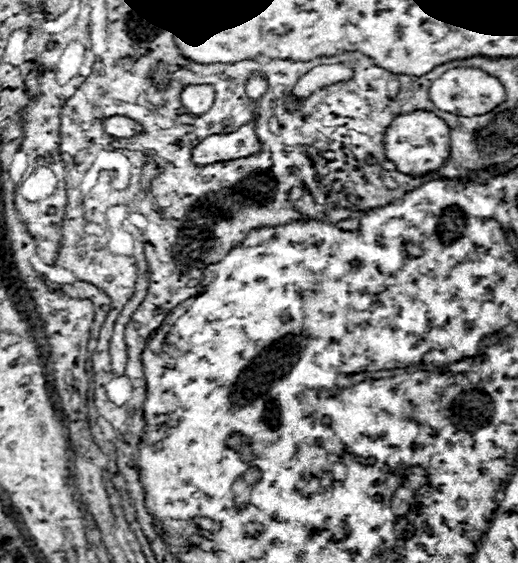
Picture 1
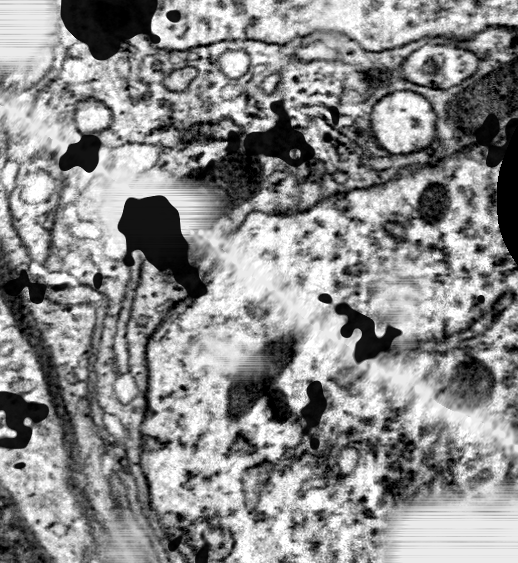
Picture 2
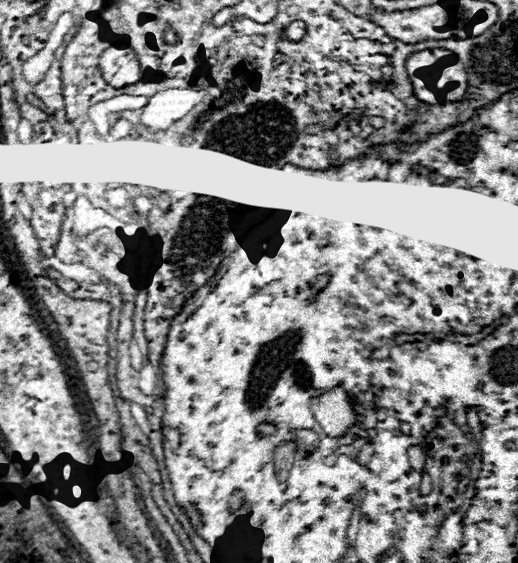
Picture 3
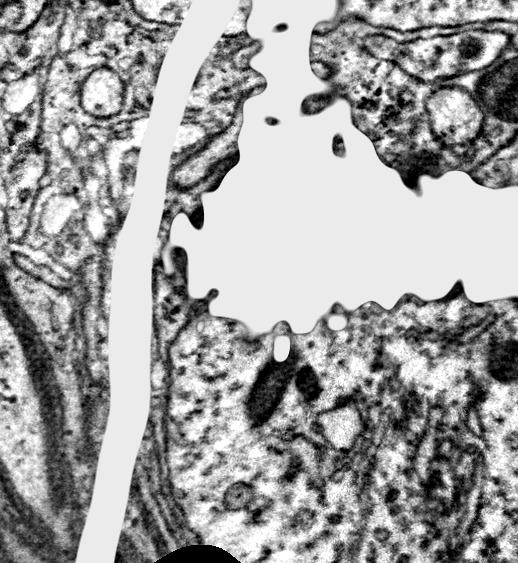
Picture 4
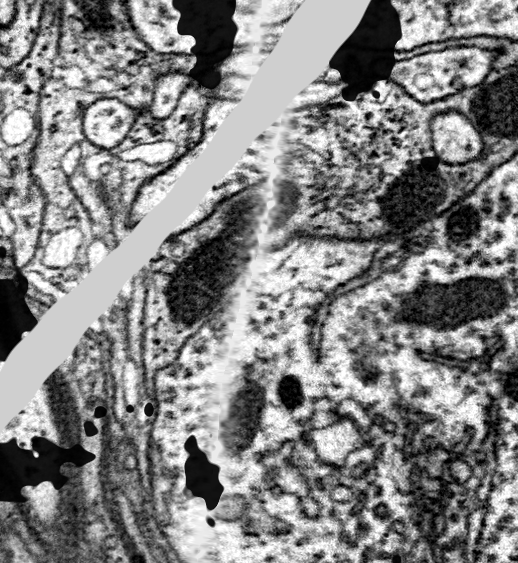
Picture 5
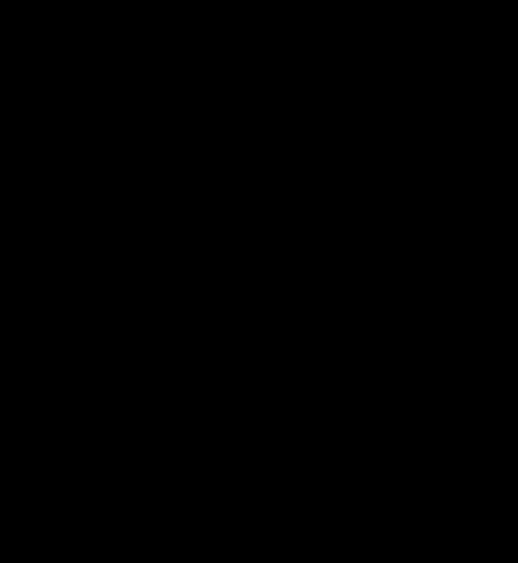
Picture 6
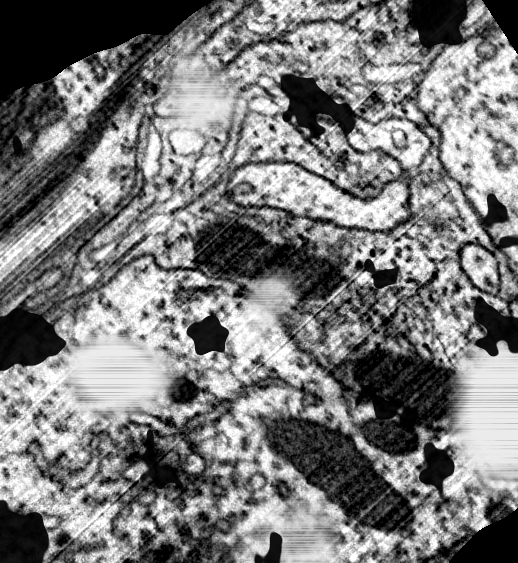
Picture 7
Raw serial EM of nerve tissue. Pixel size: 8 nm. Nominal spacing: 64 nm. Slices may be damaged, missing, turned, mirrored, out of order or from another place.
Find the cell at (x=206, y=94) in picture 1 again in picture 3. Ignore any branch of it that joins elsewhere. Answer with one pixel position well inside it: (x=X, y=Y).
(x=262, y=7)

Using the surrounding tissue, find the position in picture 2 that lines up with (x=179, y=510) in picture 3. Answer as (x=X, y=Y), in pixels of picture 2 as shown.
(x=151, y=520)

